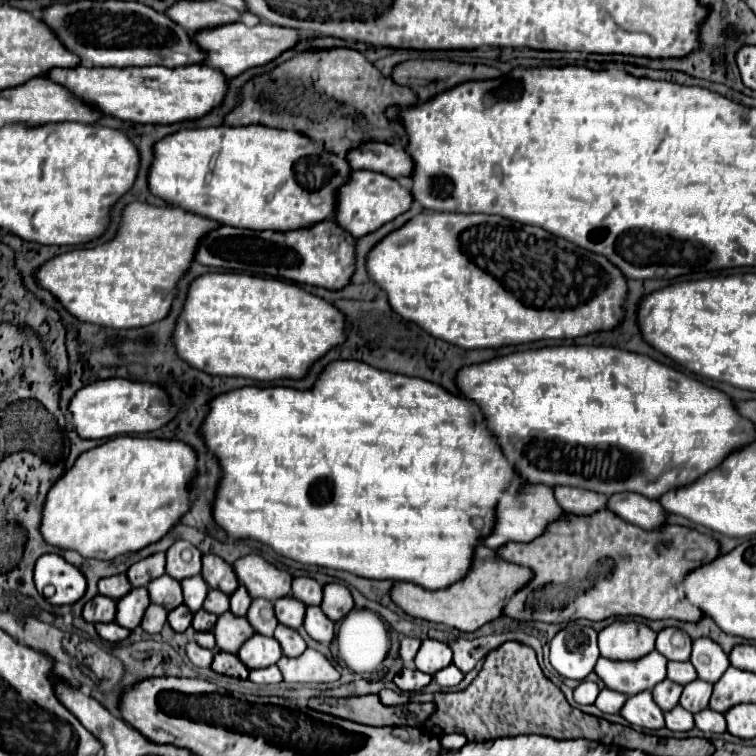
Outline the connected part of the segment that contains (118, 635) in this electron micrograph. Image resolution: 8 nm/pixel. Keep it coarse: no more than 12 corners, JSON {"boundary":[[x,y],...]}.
{"boundary":[[116,622],[96,624],[100,638],[120,642],[128,638],[130,630]]}

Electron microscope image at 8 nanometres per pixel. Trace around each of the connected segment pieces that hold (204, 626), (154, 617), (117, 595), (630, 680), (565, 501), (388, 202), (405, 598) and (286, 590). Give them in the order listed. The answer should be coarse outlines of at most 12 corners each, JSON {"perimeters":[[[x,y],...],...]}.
{"perimeters":[[[198,610],[192,620],[194,630],[208,632],[216,624],[216,616]],[[150,604],[142,628],[158,634],[166,624],[168,612]],[[126,574],[102,578],[102,596],[120,600],[132,590]],[[654,650],[634,662],[600,658],[606,688],[634,696],[666,678]],[[554,488],[556,502],[580,516],[600,512],[608,496],[584,488]],[[356,170],[338,190],[336,222],[354,238],[412,206],[398,180]],[[480,546],[462,582],[396,582],[414,618],[474,632],[500,618],[534,572]],[[258,554],[236,560],[234,572],[252,598],[290,594],[292,576]]]}

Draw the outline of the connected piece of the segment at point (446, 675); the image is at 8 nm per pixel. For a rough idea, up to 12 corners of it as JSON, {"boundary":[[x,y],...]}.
{"boundary":[[454,664],[436,672],[440,686],[458,686],[464,674]]}

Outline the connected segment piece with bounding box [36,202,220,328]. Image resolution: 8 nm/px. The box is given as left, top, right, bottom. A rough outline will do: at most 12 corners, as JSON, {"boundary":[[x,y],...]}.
{"boundary":[[126,206],[114,240],[36,276],[110,328],[168,316],[198,240],[180,206]]}

